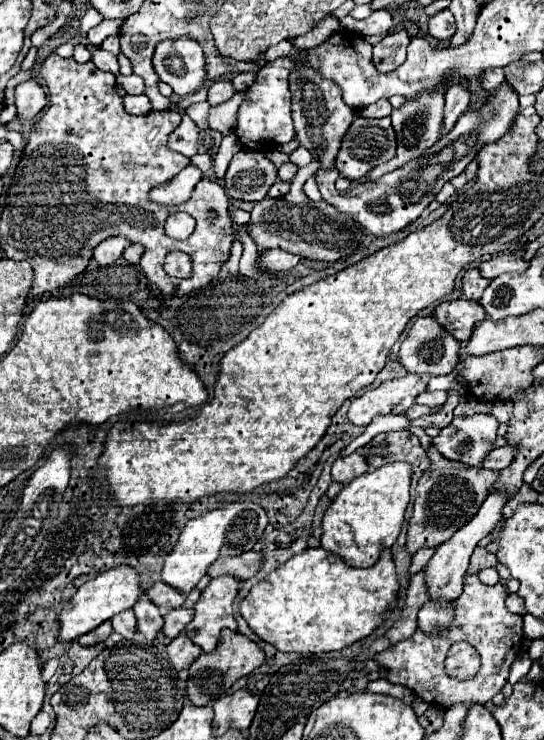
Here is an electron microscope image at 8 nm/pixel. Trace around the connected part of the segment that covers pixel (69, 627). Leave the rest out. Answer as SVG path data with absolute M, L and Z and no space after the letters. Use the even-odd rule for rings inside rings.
M131 566L111 568L97 578L85 582L59 614L59 642L77 640L79 636L95 630L105 620L111 620L115 614L133 608L141 594L143 590L139 590L139 576L135 574L135 570L131 570Z

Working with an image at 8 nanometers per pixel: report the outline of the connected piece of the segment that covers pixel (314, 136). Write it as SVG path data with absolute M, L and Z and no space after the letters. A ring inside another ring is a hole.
M283 40L265 52L267 60L287 58L287 56L295 58L295 74L301 78L301 92L291 94L291 116L295 122L295 134L297 134L301 146L305 146L313 156L317 156L321 160L321 166L325 170L329 170L329 168L333 168L335 150L339 150L339 142L341 142L343 134L347 132L347 126L353 122L355 112L353 112L353 108L349 108L343 102L341 88L333 80L323 78L313 66L309 66L305 62L307 50L295 48L293 40Z

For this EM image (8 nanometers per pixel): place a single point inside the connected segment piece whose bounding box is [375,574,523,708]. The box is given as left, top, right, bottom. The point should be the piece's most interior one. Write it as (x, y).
(481, 618)

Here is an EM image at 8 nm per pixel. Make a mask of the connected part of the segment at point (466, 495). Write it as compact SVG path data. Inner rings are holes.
M433 446L427 450L427 456L431 460L431 466L419 478L413 514L409 518L405 542L405 550L409 554L415 554L421 548L437 548L439 544L447 542L459 528L463 528L477 514L477 510L489 494L489 488L495 482L495 476L499 474L497 470L473 468L463 466L461 462L451 462L443 458L439 450L435 450Z

